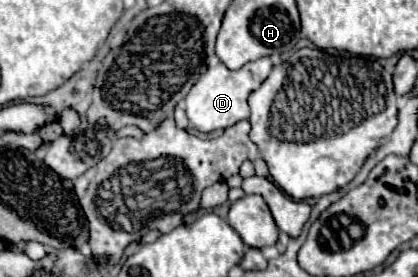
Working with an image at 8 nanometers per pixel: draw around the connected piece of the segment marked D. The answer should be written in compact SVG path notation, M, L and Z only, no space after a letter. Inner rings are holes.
M260 58L244 64L240 70L228 70L222 62L214 68L208 68L202 78L192 86L186 96L186 116L190 124L200 132L212 132L220 128L228 128L244 118L248 118L248 96L254 92L264 78L268 78L272 70L272 62L268 58Z

